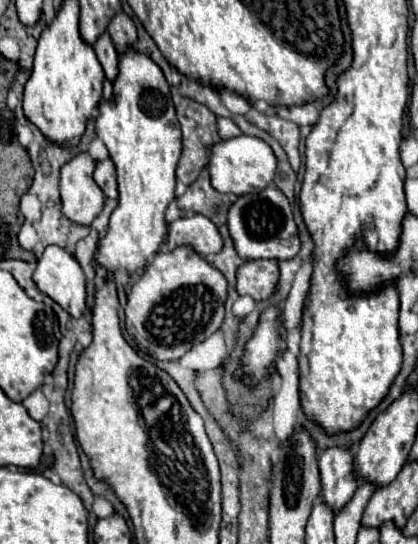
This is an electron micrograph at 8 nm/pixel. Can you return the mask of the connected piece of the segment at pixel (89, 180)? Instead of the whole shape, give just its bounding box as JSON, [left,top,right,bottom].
[61,152,105,224]

